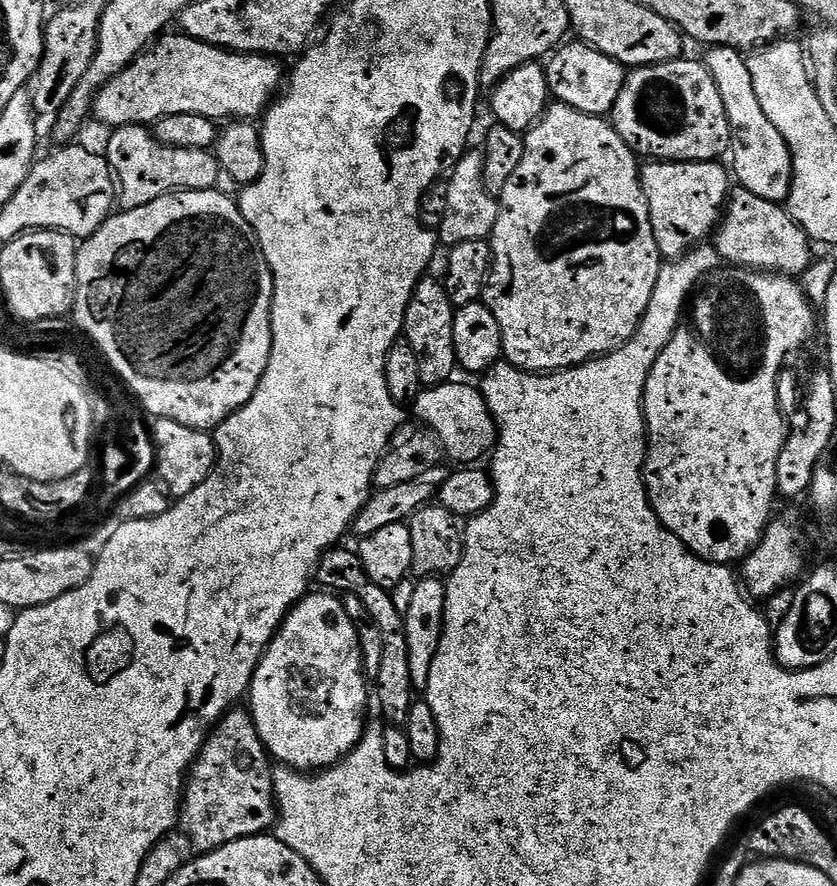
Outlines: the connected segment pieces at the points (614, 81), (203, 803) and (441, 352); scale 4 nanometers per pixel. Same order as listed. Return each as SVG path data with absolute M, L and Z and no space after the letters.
M565 43L551 53L546 64L548 91L559 103L570 106L574 110L591 116L607 117L611 113L614 102L618 102L618 94L622 94L626 75L625 65L602 54L591 44L575 43Z
M237 706L219 720L188 769L178 828L200 854L247 836L267 833L278 819L272 781L274 764L252 723L251 711L242 709Z
M428 274L416 283L406 306L402 336L410 342L414 354L418 354L418 371L422 373L425 388L436 388L439 384L449 383L455 377L452 375L458 372L452 333L455 317L456 309L452 307L444 285L437 277L435 280L432 274Z

